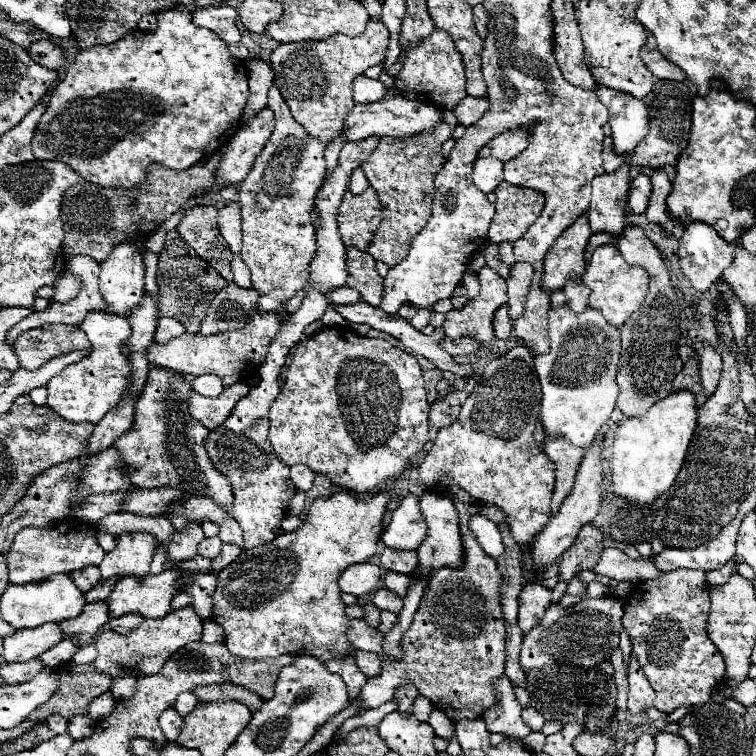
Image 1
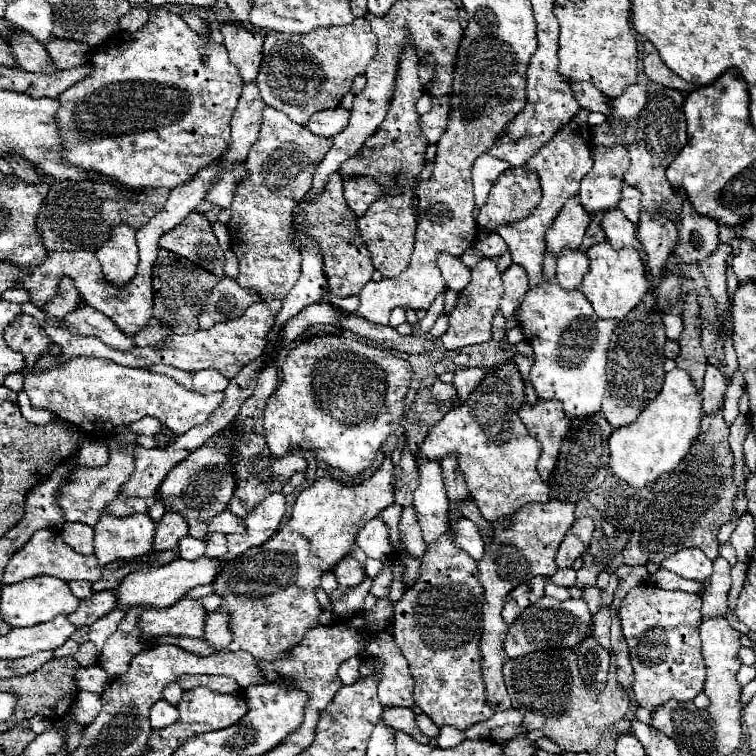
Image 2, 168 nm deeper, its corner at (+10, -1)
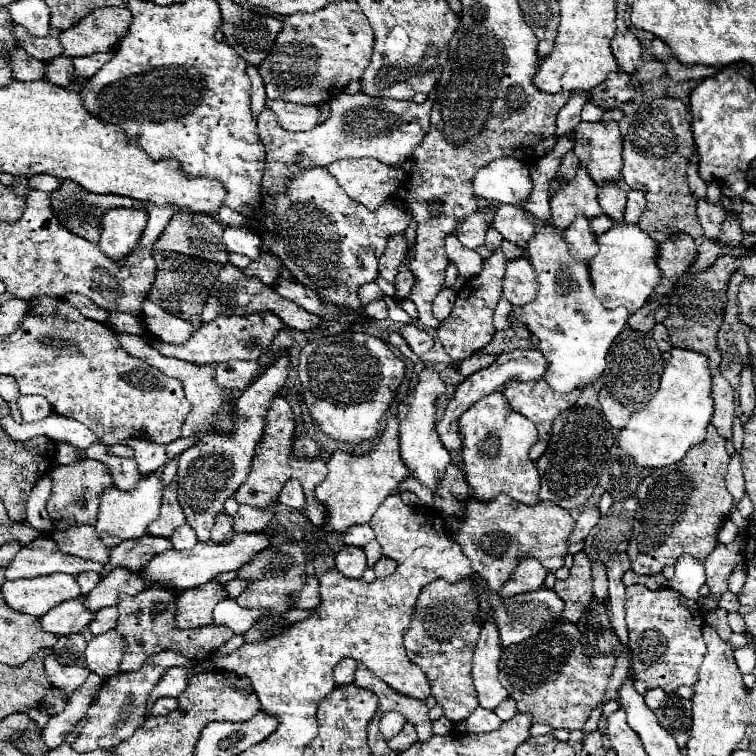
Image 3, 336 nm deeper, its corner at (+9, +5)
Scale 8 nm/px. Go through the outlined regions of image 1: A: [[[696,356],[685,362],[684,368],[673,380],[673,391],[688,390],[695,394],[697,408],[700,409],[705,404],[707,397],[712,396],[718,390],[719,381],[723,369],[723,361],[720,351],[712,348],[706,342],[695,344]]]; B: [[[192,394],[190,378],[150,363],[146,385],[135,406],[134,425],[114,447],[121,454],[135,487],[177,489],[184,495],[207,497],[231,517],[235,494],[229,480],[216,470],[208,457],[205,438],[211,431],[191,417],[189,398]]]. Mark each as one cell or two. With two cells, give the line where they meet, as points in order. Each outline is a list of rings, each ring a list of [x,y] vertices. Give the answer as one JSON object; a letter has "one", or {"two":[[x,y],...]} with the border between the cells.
{"A":{"two":[[696,356],[700,385],[706,397]]},"B":"one"}

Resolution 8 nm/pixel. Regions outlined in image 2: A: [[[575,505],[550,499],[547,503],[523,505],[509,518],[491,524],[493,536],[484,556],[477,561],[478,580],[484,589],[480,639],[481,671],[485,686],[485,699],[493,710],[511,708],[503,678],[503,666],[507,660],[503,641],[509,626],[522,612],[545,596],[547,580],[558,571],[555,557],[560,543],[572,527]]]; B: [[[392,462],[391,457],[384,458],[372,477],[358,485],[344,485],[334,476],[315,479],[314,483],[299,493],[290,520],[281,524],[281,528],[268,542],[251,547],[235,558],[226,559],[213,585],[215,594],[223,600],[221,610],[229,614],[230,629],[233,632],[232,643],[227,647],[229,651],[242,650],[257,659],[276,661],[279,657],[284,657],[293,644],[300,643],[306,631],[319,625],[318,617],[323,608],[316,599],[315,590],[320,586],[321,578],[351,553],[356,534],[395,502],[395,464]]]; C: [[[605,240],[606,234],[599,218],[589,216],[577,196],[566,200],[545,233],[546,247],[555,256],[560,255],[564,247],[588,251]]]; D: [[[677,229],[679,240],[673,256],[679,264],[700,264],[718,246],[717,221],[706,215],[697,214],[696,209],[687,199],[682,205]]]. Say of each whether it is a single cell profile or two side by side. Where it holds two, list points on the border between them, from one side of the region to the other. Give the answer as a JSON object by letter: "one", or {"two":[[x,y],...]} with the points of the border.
{"A":{"two":[[547,579],[542,575],[532,576],[518,584],[505,597],[501,615],[508,626]]},"B":"one","C":{"two":[[594,217],[585,229],[579,248]]},"D":"one"}

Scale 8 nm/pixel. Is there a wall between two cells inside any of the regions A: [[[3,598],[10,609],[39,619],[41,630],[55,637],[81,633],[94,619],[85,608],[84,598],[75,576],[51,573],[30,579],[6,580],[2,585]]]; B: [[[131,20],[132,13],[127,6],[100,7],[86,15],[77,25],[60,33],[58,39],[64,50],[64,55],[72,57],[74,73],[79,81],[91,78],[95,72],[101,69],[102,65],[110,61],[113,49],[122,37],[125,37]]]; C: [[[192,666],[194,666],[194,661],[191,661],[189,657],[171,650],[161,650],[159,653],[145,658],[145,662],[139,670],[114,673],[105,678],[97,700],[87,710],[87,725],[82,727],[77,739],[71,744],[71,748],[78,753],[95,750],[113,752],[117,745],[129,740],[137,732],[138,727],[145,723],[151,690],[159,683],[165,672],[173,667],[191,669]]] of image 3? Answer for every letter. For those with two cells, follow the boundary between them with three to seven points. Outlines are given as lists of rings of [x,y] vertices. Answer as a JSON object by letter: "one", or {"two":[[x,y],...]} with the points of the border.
{"A":{"two":[[81,596],[63,600],[49,608],[38,618]]},"B":{"two":[[111,52],[107,50],[83,56],[74,56],[72,58]]},"C":"one"}

